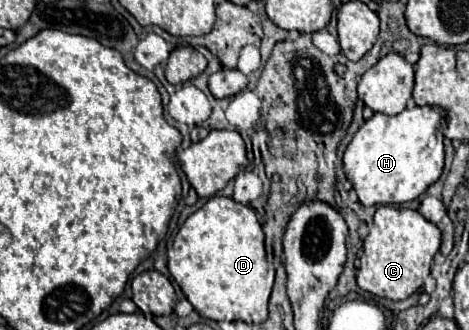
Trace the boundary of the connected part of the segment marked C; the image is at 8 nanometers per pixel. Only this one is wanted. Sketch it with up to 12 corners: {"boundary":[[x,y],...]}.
{"boundary":[[381,205],[357,285],[401,301],[441,245],[419,211]]}

